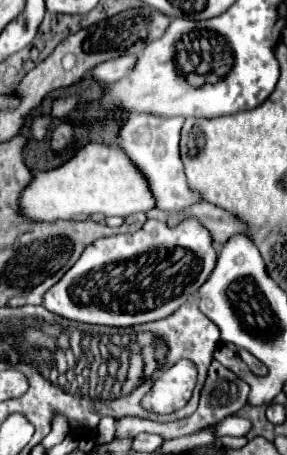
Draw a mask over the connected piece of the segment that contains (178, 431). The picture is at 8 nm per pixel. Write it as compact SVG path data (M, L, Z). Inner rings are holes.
M214 361L210 365L210 371L208 371L208 379L204 381L204 387L200 391L200 403L198 403L198 409L194 411L194 415L190 415L188 419L180 419L180 421L172 421L172 423L158 423L158 421L150 421L150 419L144 419L144 423L140 425L142 431L146 433L156 433L156 435L162 435L164 439L174 439L174 437L182 437L182 435L190 435L198 429L204 429L208 425L214 425L218 421L222 421L224 417L230 417L230 415L236 415L244 405L246 405L246 399L248 399L248 391L250 391L250 385L248 383L236 383L238 377L222 367L218 361Z

